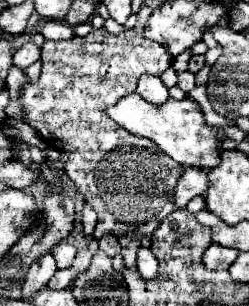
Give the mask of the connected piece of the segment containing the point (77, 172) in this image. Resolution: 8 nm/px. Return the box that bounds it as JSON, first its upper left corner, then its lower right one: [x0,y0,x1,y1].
[21,27,183,267]

